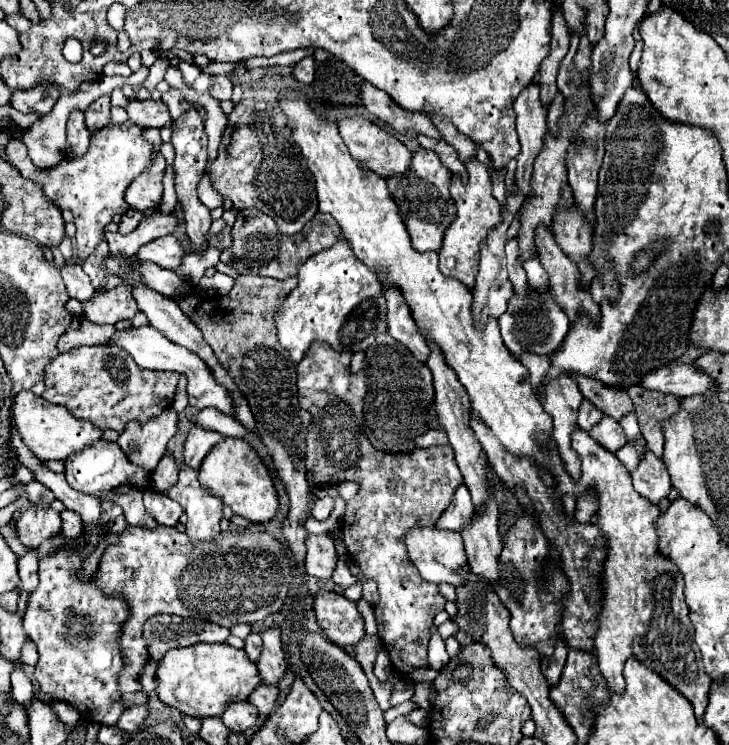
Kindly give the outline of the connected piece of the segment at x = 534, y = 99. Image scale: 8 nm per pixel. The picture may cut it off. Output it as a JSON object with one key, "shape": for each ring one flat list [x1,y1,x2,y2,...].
{"shape":[[530,84,514,102,516,112,516,130,520,138,522,152,516,158,516,186,518,190,528,198,532,196,530,188,530,176,532,176,532,164,536,156,540,154,540,148,544,146,546,136,546,108,540,104,538,98,538,84]]}

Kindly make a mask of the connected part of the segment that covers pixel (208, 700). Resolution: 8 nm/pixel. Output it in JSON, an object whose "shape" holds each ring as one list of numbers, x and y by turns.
{"shape":[[196,644,170,650,158,666,158,698,182,714,208,718,222,716,230,702,244,702,262,684,262,676,244,650,228,644]]}

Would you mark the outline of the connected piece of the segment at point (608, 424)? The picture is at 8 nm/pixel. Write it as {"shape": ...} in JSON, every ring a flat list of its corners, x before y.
{"shape":[[604,416,600,420,600,424,590,430,590,436,598,444,602,444,602,448,608,448,608,452,612,452,612,454,616,454,628,442,620,424,616,420,612,420,610,416]]}

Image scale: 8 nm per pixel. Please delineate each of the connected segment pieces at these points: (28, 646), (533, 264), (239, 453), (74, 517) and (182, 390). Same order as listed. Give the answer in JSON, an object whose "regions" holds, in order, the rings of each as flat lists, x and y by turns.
{"regions":[[[26,642,24,648,22,648,22,656,20,656,20,662,22,664,36,664,38,660,38,652,36,652,36,646,32,642]],[[534,256,532,260,524,262,524,270,528,274,528,284,536,292,546,292,548,290,548,274,544,272,544,266,540,264,540,258]],[[226,438,224,442,216,444,216,448,212,448,210,454,204,458,198,478,202,488,218,496,234,510,234,514,240,514,250,522,270,522,278,512,278,492,270,470,246,440]],[[64,510,60,516,62,516,62,536,68,540,76,540,82,532,80,516,76,512,70,512,70,510]],[[180,376,180,380,178,380,176,398,174,398,172,406,174,406,174,410,176,410,176,412,182,412,182,410,186,408,186,378,184,378,184,376]]]}

